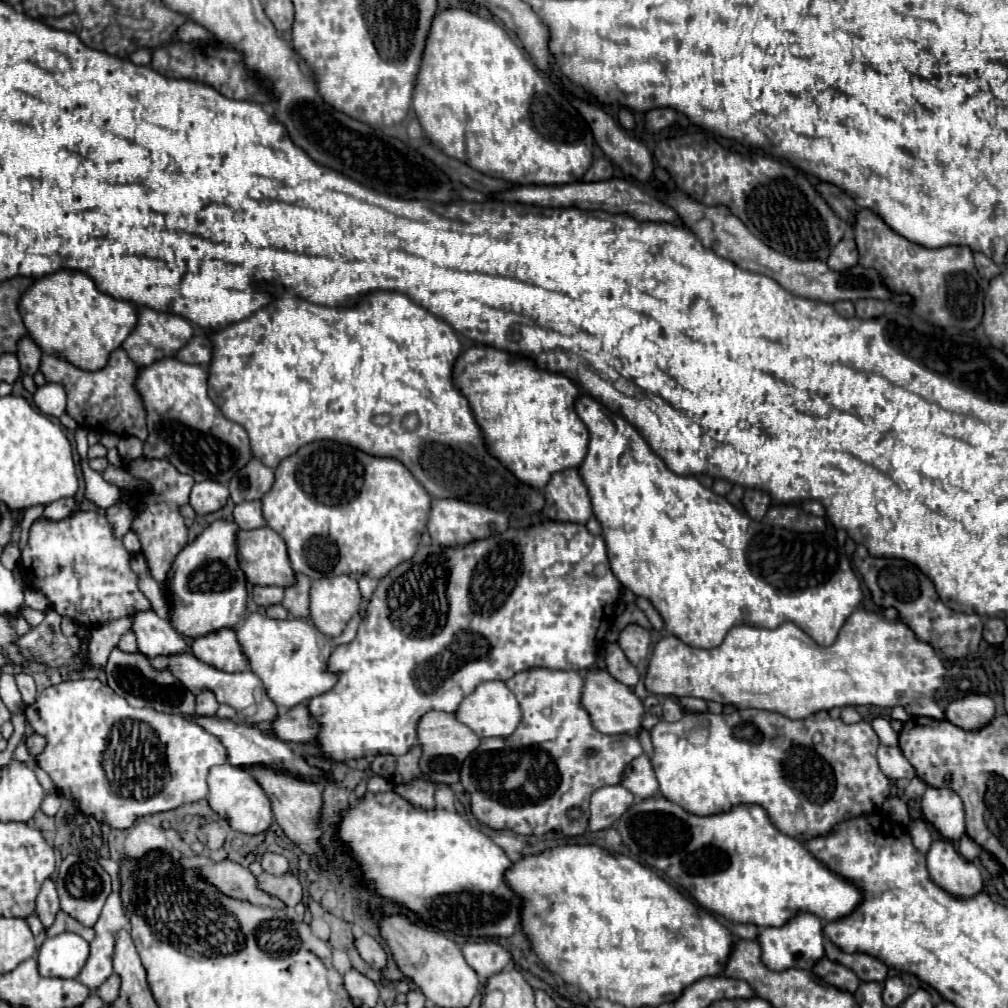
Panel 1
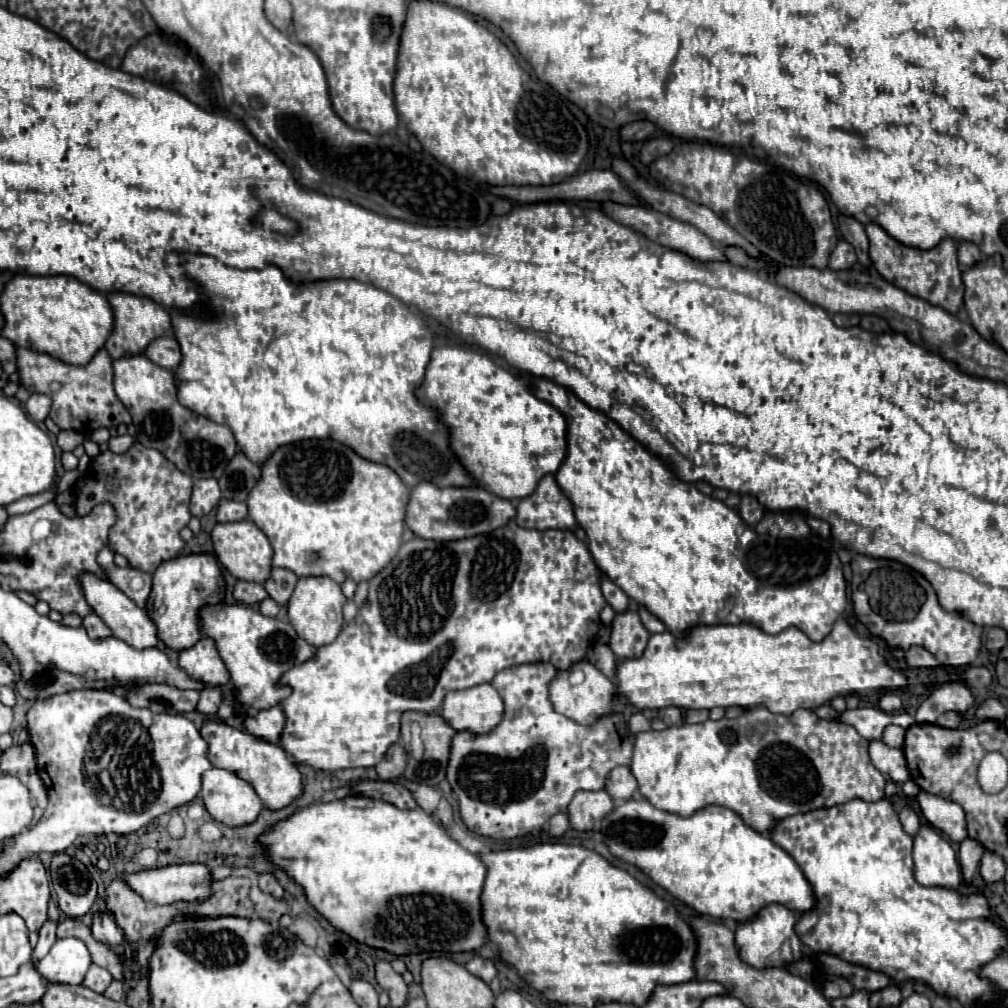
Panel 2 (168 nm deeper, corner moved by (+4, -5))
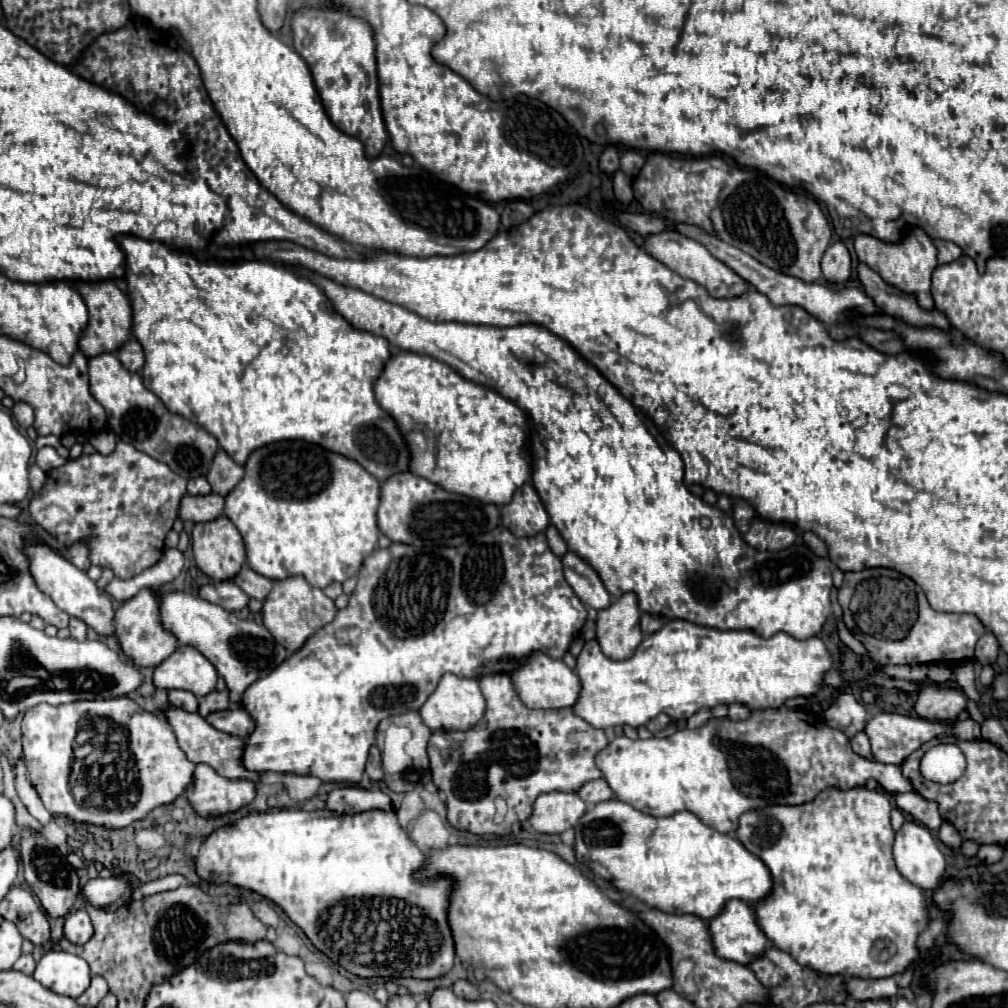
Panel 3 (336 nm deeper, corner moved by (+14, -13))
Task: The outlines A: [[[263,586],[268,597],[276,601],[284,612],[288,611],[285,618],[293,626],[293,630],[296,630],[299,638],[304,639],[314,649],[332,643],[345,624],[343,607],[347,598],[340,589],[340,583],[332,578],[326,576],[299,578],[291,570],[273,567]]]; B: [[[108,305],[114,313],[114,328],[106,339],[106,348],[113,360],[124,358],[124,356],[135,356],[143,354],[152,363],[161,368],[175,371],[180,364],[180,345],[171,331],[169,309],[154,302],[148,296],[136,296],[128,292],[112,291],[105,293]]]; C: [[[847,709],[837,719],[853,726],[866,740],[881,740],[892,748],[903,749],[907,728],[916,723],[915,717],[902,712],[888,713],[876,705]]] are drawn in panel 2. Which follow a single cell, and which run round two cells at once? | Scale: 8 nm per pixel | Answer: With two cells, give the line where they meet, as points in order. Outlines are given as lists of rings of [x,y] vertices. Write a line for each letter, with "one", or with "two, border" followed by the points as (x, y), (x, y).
A: two, border (298, 577), (292, 593), (283, 608)
B: two, border (169, 334), (158, 335), (145, 348), (143, 353)
C: two, border (906, 729), (901, 725), (890, 723), (882, 731), (882, 738)

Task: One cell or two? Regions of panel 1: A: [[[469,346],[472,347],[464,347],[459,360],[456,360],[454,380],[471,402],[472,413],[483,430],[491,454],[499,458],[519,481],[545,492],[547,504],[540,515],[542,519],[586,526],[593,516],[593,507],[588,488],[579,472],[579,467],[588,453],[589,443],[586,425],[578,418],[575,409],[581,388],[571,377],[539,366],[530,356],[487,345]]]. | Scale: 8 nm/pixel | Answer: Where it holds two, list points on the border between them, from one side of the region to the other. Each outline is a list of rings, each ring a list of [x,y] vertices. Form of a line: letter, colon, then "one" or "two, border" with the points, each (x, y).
A: two, border (578, 468), (571, 467), (560, 470), (550, 479), (544, 490)

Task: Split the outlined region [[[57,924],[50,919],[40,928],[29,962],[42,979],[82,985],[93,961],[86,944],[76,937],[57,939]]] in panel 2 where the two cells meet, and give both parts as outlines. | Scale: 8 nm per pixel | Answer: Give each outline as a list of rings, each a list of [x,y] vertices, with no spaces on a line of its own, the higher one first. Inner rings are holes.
[[[50,919],[40,928],[39,938],[35,947],[33,947],[31,959],[29,962],[35,967],[38,965],[39,960],[42,960],[50,948],[52,948],[54,942],[57,940],[57,924]]]
[[[76,937],[57,939],[35,967],[42,979],[82,985],[93,961],[86,944]]]

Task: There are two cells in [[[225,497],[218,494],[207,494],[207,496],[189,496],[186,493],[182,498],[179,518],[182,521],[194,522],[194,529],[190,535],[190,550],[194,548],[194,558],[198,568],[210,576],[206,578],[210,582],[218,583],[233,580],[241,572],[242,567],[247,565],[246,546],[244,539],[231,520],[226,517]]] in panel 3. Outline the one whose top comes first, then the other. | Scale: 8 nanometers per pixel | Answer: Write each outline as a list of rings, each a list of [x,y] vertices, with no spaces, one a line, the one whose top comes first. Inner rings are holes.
[[[186,493],[182,498],[179,518],[182,521],[194,523],[212,522],[220,516],[225,515],[225,497],[218,494],[207,494],[207,496],[189,496]]]
[[[226,515],[220,516],[212,522],[195,523],[190,535],[190,550],[194,548],[194,558],[198,568],[210,576],[206,578],[210,582],[218,583],[226,580],[233,580],[241,572],[242,567],[247,565],[246,546],[244,539]]]

